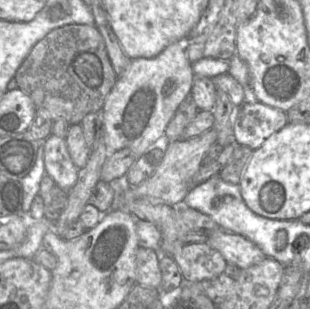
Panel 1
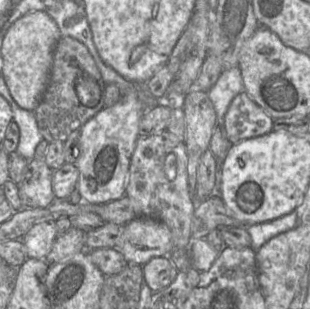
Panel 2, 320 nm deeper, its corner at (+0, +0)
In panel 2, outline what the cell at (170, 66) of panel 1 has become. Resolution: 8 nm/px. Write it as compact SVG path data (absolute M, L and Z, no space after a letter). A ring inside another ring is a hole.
M136 92L124 93L113 106L105 107L80 129L80 155L73 163L78 171L77 190L85 202L104 204L122 198L132 154L139 139L139 124L147 111Z

